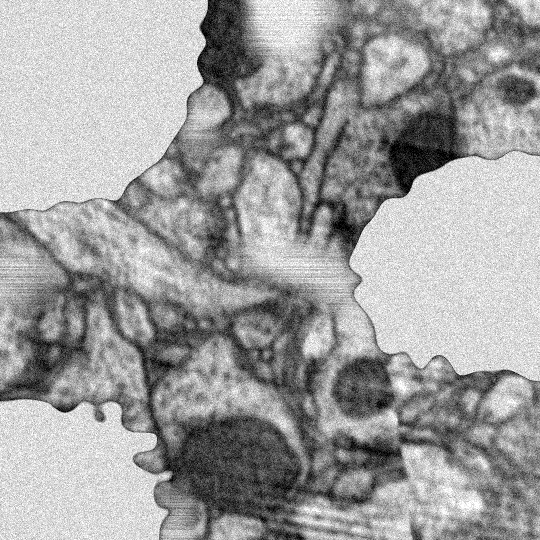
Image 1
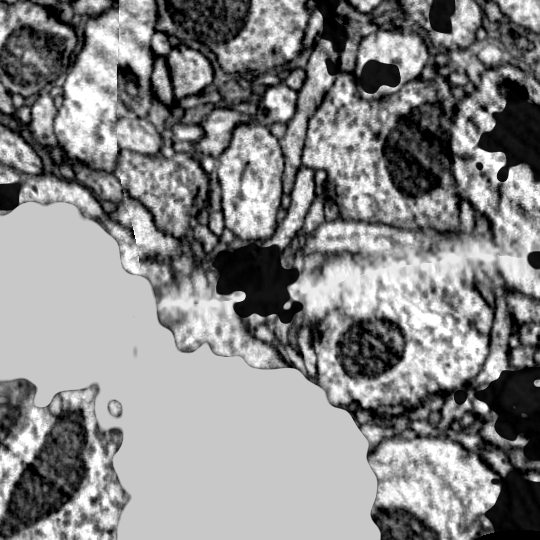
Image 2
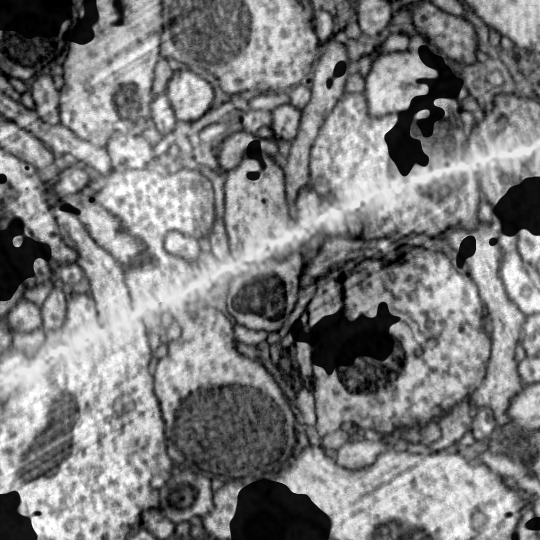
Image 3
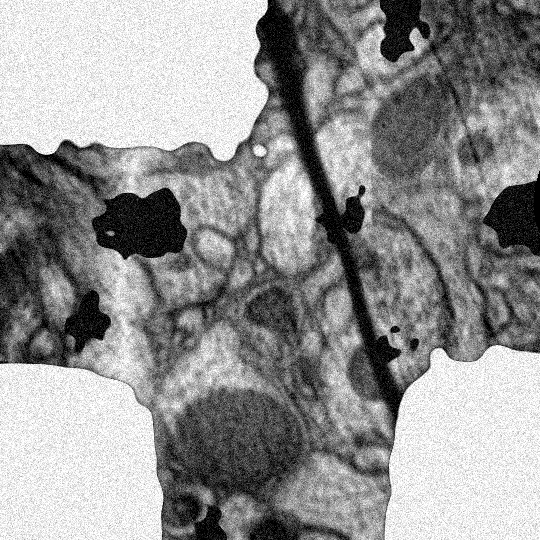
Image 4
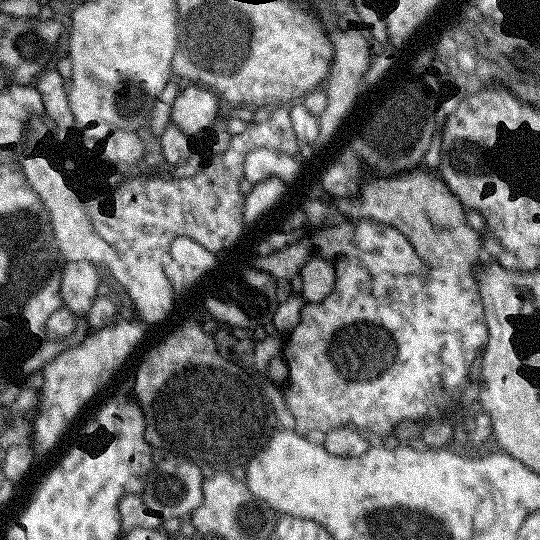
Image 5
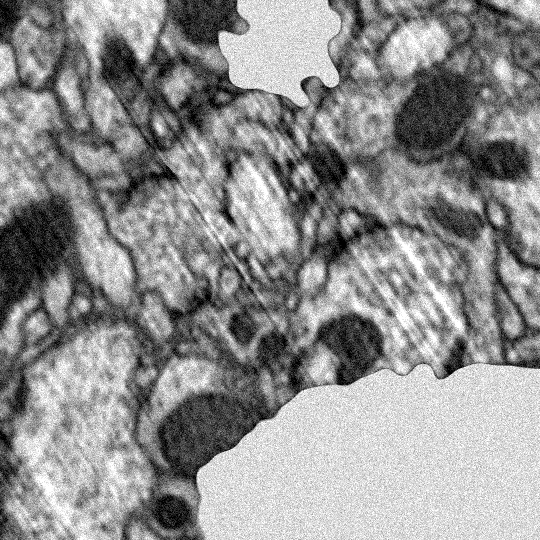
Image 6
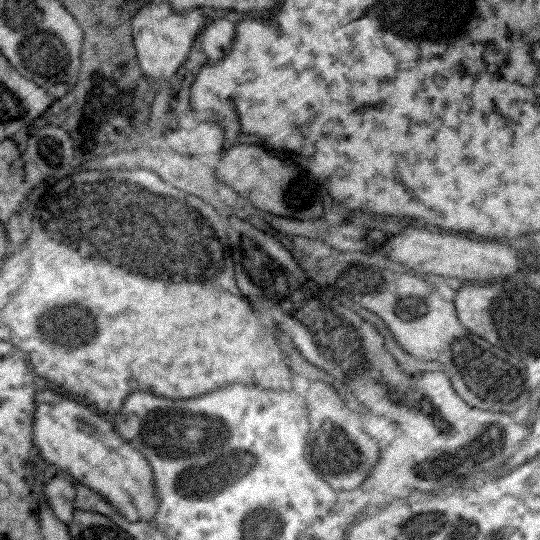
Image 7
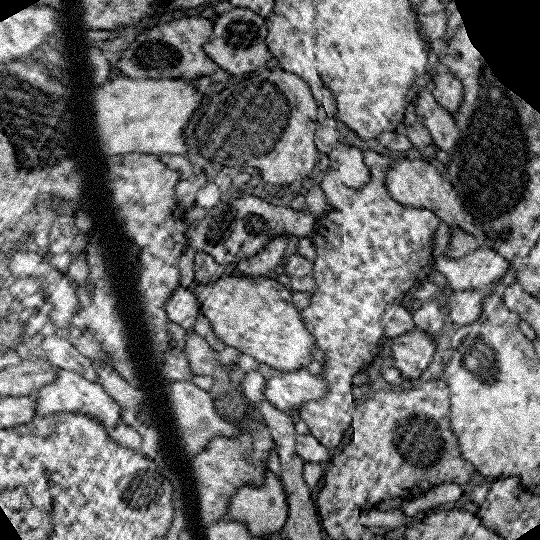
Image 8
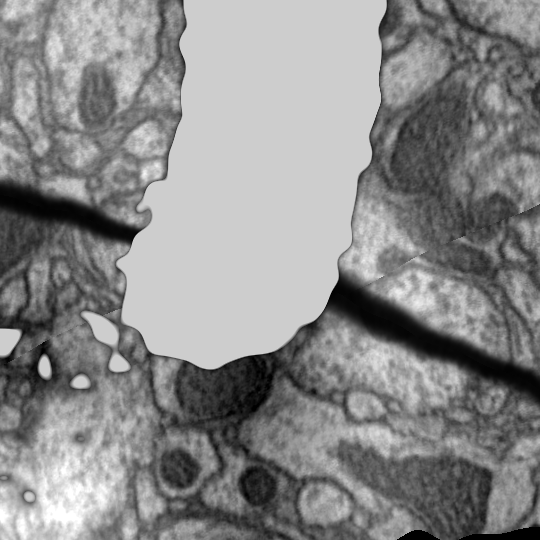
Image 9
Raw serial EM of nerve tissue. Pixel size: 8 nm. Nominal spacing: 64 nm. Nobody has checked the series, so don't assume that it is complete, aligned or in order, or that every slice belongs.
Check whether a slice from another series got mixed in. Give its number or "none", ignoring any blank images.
7

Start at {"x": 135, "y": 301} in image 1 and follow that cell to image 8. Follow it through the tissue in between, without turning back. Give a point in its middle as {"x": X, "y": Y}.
{"x": 415, "y": 183}

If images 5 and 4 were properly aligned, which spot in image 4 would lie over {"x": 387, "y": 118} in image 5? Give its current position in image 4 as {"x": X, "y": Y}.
{"x": 405, "y": 115}

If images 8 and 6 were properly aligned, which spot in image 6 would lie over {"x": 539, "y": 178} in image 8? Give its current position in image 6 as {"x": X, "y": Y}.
{"x": 3, "y": 208}

